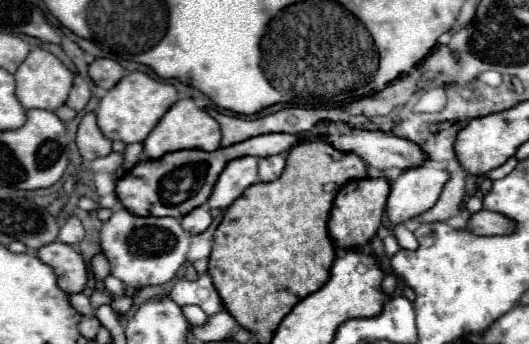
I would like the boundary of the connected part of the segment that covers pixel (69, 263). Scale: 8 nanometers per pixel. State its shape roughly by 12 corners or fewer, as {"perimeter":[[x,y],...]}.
{"perimeter":[[55,241],[39,259],[63,291],[81,293],[89,269],[77,247]]}

